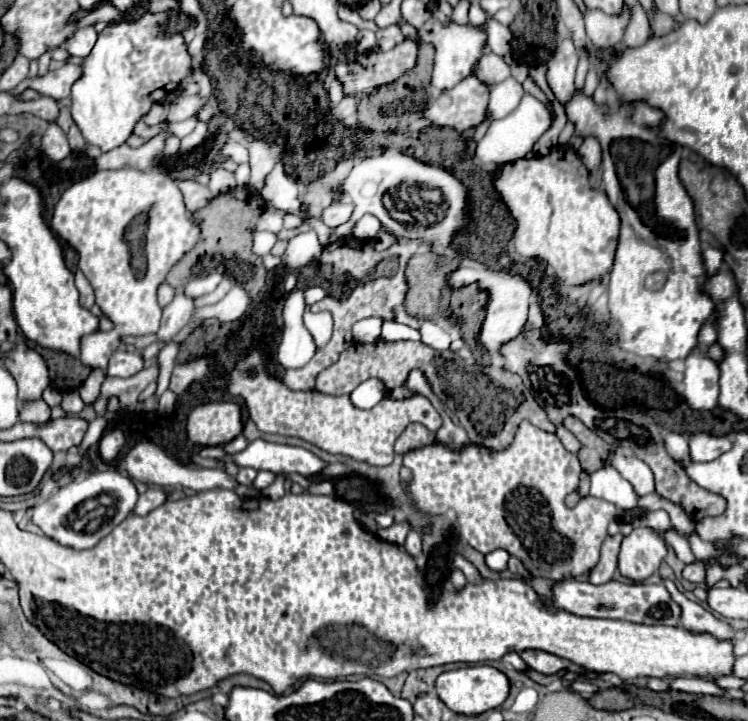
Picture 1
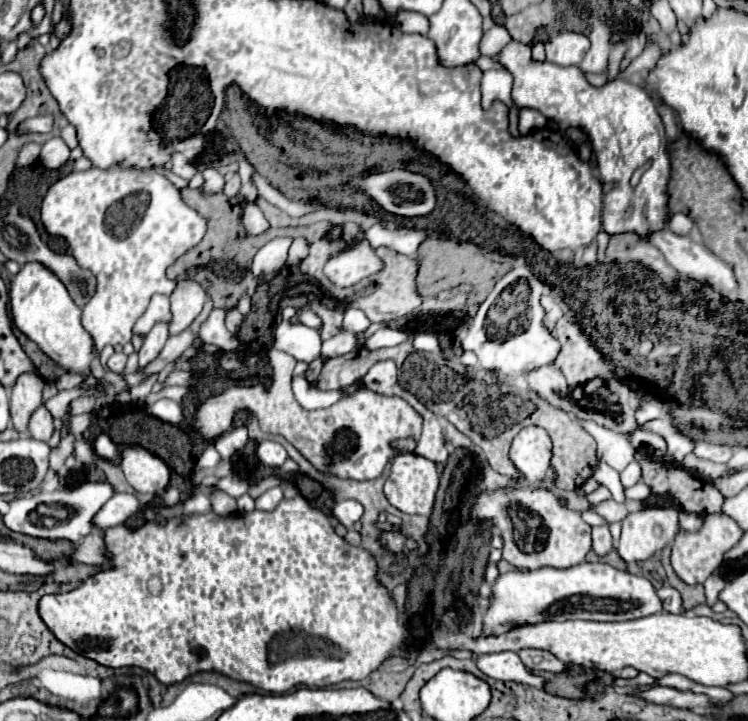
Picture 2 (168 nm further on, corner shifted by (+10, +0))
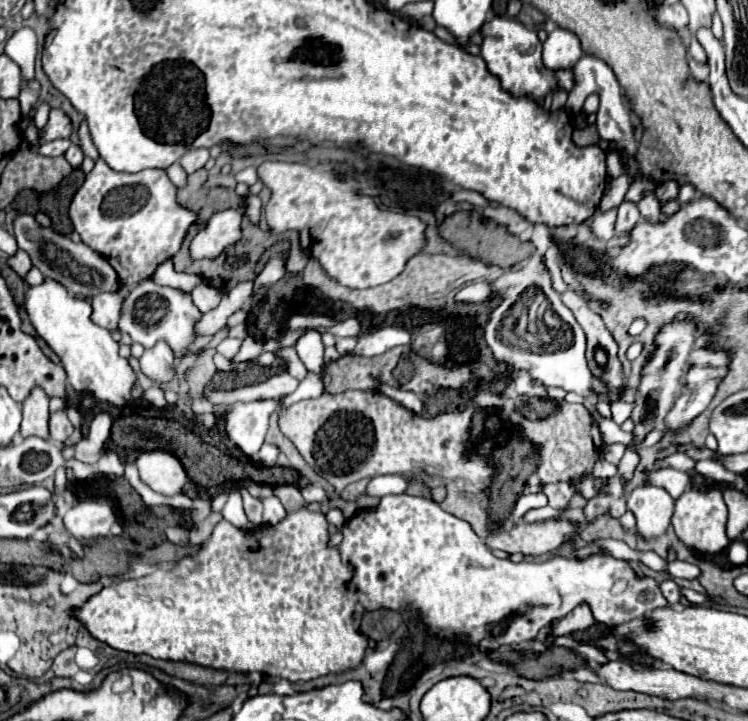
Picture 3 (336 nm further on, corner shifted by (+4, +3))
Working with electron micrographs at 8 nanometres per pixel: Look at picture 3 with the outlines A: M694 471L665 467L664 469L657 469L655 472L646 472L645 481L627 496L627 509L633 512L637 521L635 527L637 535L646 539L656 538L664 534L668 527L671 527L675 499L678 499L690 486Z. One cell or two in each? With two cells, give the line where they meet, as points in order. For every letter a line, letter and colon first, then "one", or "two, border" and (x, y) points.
A: two, border (645, 481), (662, 486), (675, 498)

